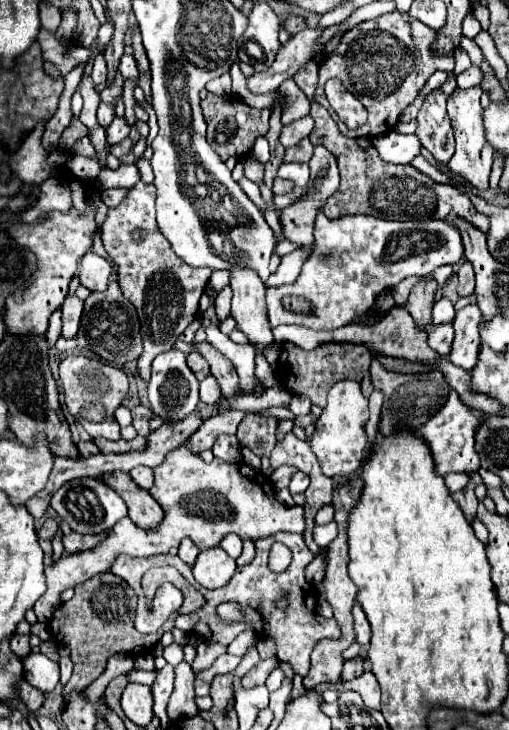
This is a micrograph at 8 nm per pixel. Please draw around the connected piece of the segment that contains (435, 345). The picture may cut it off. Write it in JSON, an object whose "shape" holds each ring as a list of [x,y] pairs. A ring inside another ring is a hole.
{"shape":[[[443,325],[443,327],[429,327],[429,347],[437,351],[439,355],[447,357],[453,345],[453,325]]]}

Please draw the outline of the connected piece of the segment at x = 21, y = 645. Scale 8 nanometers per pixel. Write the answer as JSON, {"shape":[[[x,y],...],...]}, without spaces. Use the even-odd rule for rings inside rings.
{"shape":[[[13,635],[13,639],[9,641],[11,645],[11,651],[15,655],[29,655],[31,653],[31,647],[29,647],[29,635]]]}

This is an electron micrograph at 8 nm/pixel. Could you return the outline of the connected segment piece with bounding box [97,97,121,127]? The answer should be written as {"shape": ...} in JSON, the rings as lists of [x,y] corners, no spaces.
{"shape":[[[121,97],[113,103],[99,103],[99,109],[97,109],[97,119],[99,119],[99,125],[101,127],[107,127],[113,119],[115,119],[115,105],[121,101]]]}

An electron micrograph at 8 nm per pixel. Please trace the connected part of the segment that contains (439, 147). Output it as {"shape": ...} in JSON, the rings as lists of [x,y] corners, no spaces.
{"shape":[[[449,71],[447,75],[449,75],[447,81],[425,97],[423,107],[417,115],[417,131],[415,131],[421,145],[427,151],[431,151],[431,155],[441,165],[447,165],[449,159],[453,157],[453,129],[445,103],[449,95],[455,91],[457,83],[453,71]]]}

